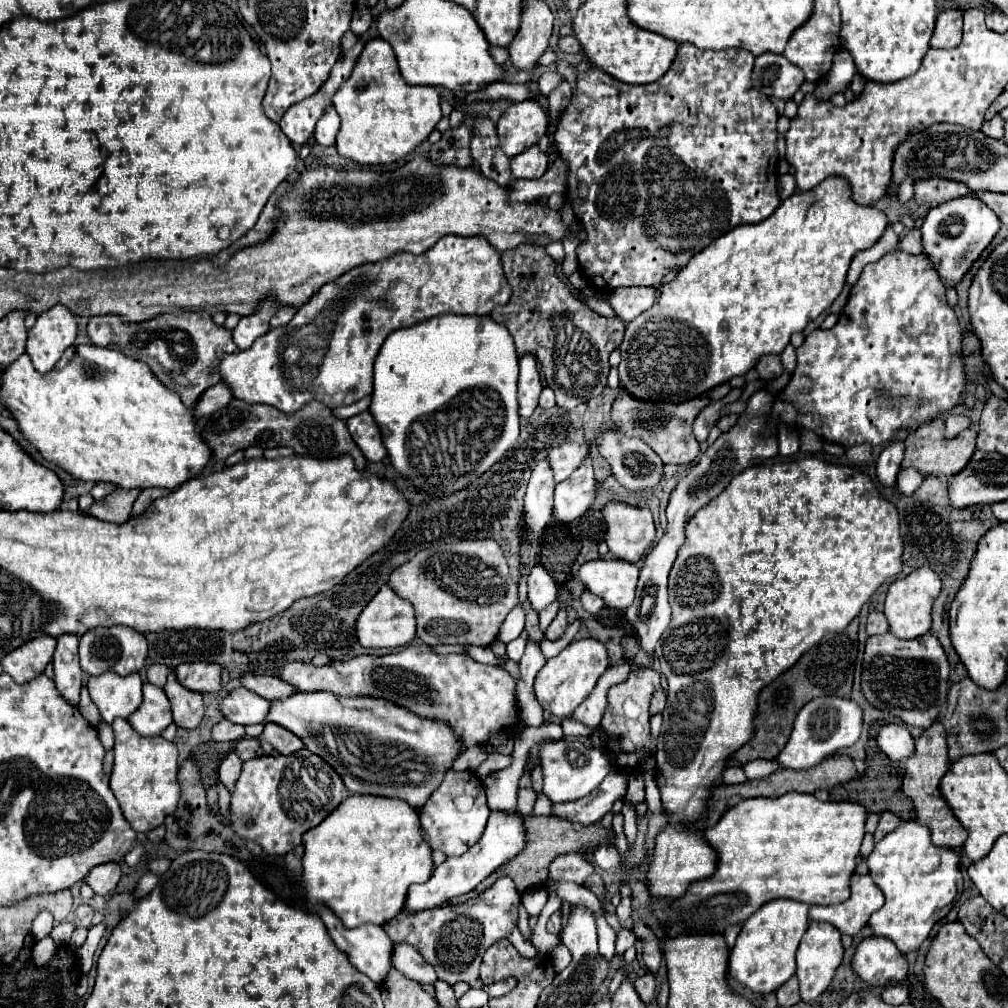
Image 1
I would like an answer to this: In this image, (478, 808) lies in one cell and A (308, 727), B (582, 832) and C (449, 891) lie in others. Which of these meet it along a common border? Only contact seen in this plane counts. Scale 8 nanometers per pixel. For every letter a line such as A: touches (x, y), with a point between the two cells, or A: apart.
A: touches (434, 790)
B: apart
C: touches (475, 842)

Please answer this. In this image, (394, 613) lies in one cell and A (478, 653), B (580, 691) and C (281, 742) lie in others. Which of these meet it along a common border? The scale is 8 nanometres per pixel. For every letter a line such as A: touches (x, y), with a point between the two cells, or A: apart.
A: apart
B: apart
C: apart

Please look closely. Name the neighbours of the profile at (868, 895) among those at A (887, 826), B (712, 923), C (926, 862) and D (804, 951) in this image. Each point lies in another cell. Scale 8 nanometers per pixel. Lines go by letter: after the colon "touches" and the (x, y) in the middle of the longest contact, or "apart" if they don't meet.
A: apart
B: touches (839, 902)
C: touches (882, 894)
D: touches (829, 923)

